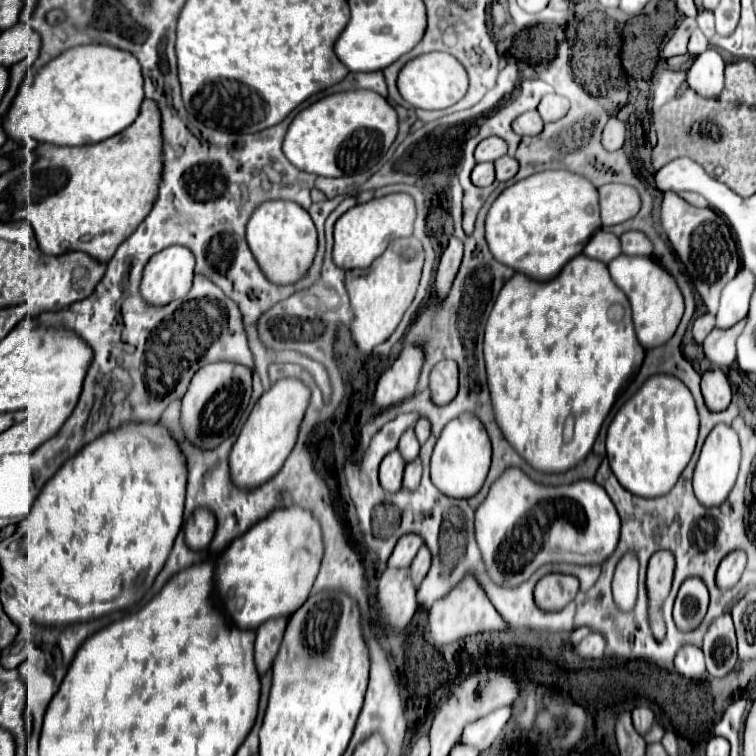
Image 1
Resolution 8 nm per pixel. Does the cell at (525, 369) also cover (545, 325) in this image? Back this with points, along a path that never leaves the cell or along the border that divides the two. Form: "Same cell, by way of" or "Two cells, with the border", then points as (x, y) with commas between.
Same cell, by way of (539, 359), (538, 332)

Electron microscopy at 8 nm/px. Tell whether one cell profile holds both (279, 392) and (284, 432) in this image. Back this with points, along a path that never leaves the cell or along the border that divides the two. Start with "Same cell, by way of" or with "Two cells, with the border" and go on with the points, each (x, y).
Same cell, by way of (282, 433)

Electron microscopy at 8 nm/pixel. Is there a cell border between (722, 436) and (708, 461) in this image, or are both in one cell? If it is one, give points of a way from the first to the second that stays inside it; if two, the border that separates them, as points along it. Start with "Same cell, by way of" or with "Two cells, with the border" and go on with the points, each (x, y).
Same cell, by way of (721, 447)

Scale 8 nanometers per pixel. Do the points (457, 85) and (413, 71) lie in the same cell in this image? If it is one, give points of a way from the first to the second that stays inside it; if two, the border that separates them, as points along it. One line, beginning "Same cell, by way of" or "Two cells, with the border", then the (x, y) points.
Same cell, by way of (437, 74)

